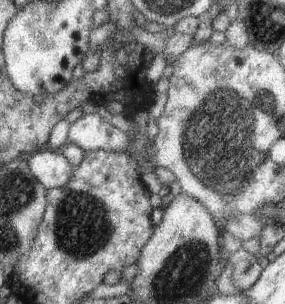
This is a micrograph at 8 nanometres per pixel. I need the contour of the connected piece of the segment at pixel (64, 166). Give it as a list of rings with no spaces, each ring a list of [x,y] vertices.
[[[44,148],[26,158],[32,174],[47,188],[64,188],[72,180],[74,167],[61,150]]]

